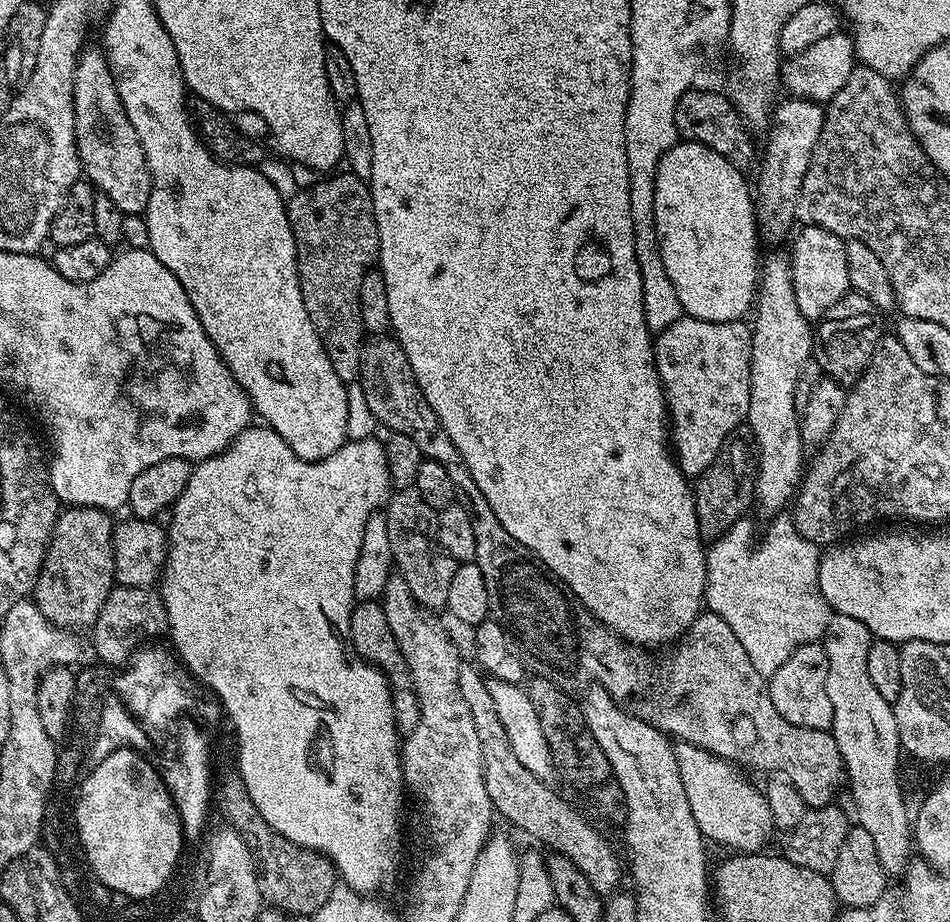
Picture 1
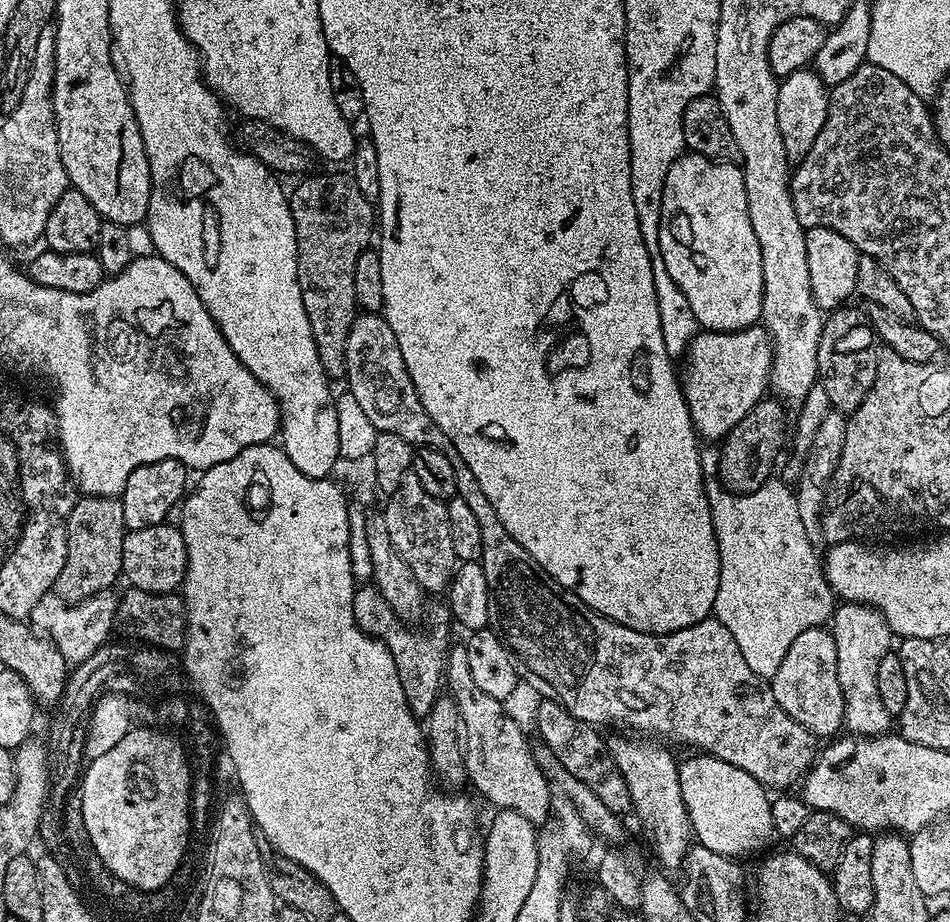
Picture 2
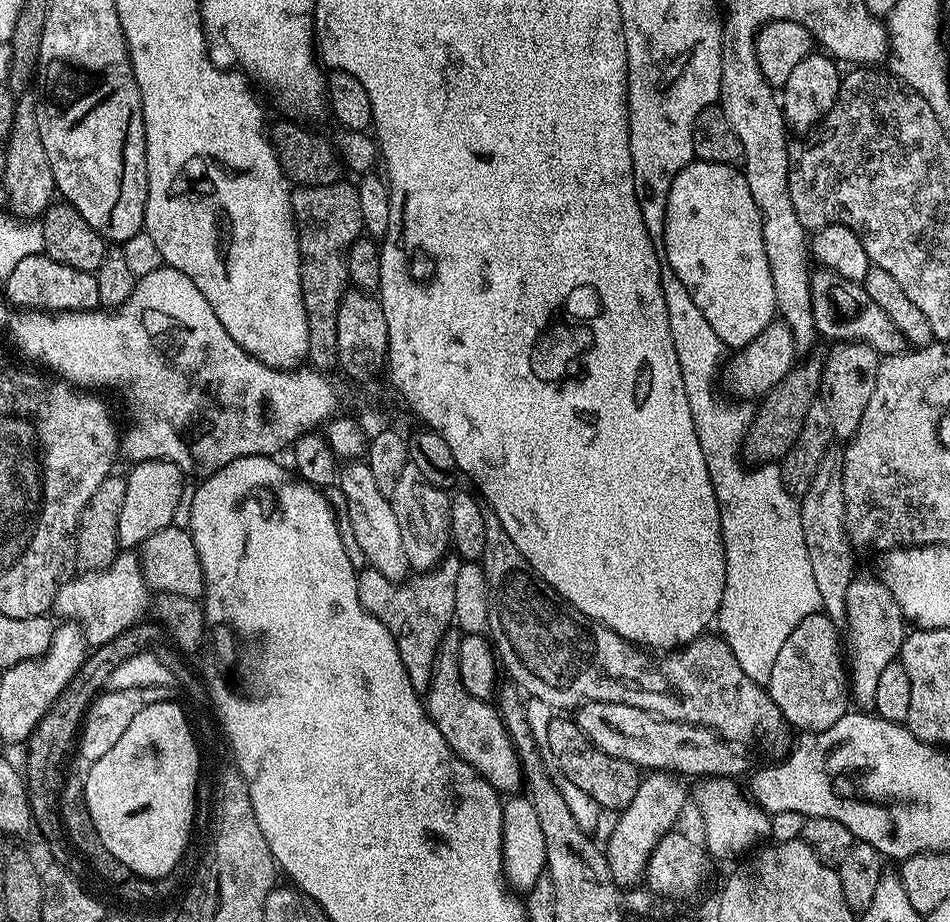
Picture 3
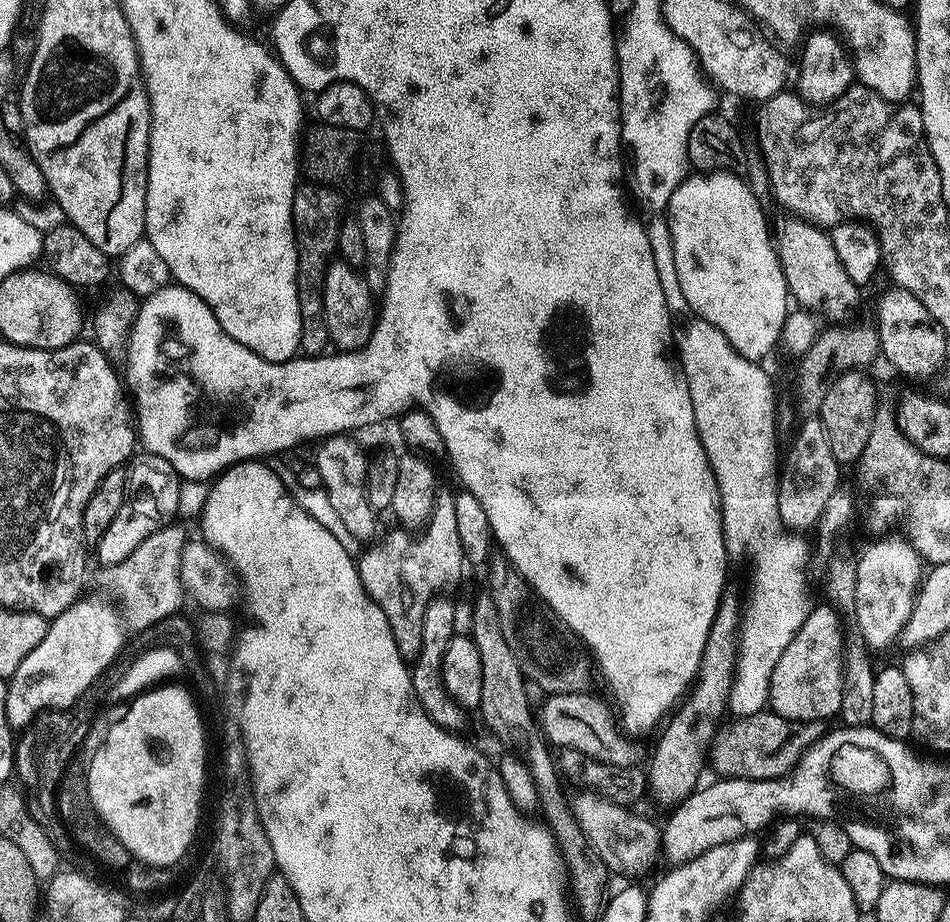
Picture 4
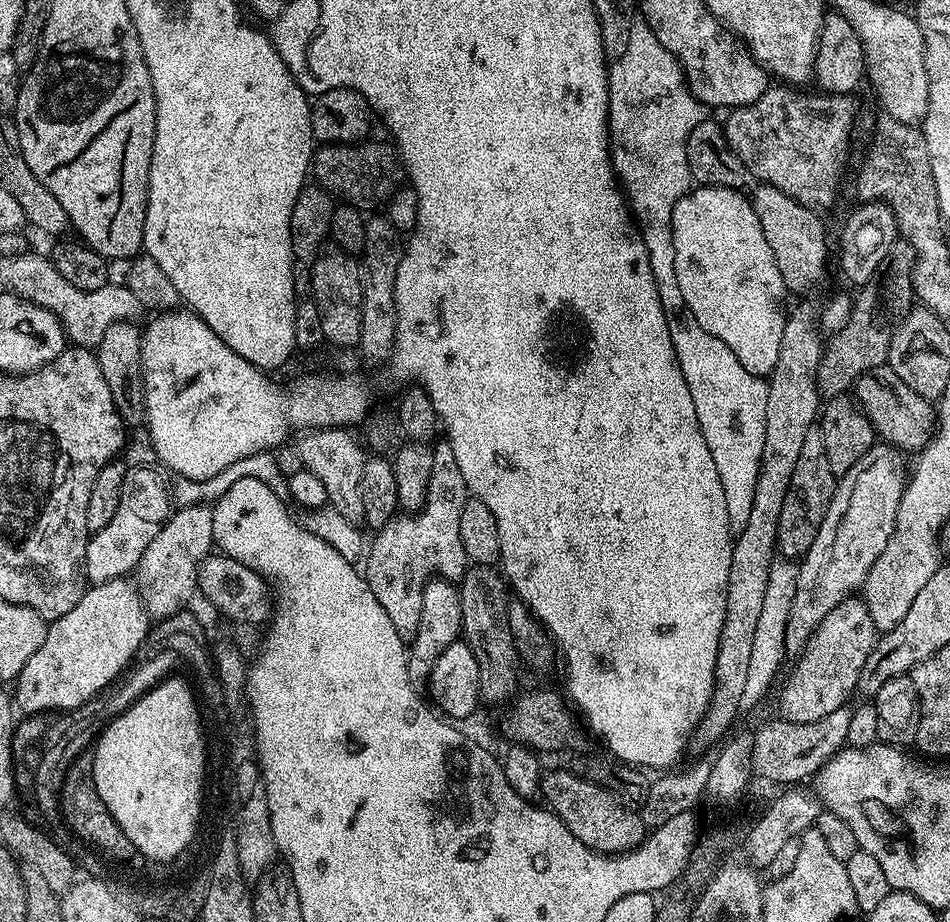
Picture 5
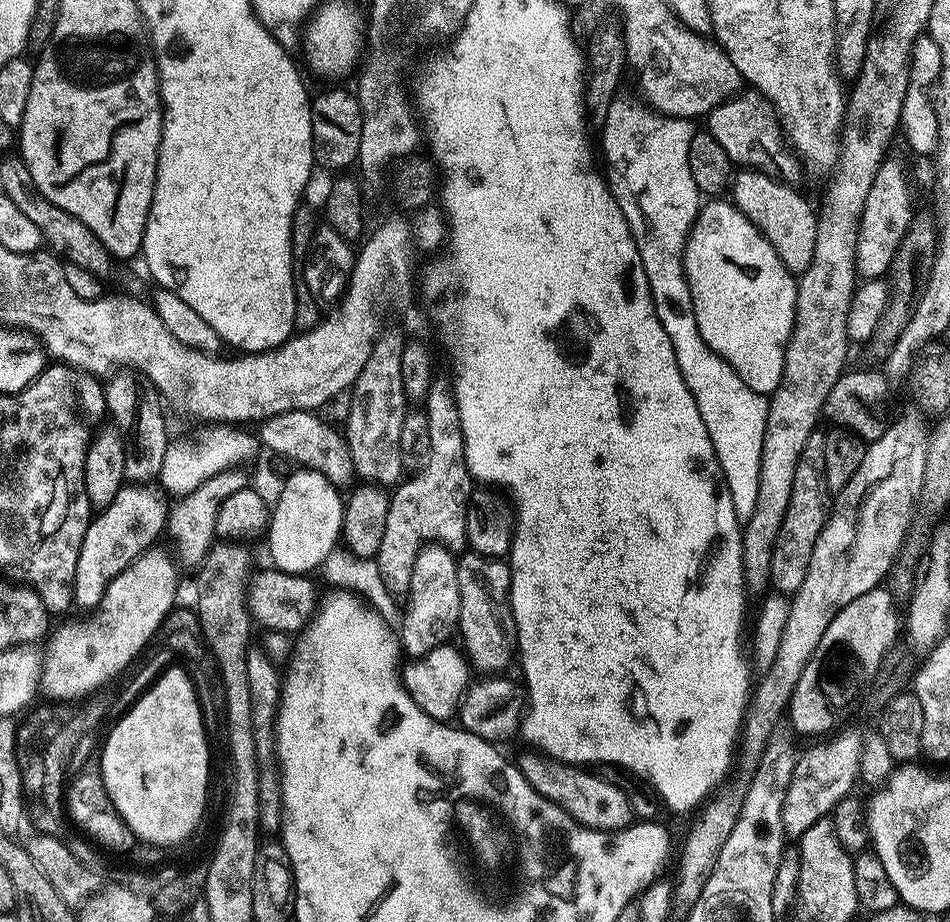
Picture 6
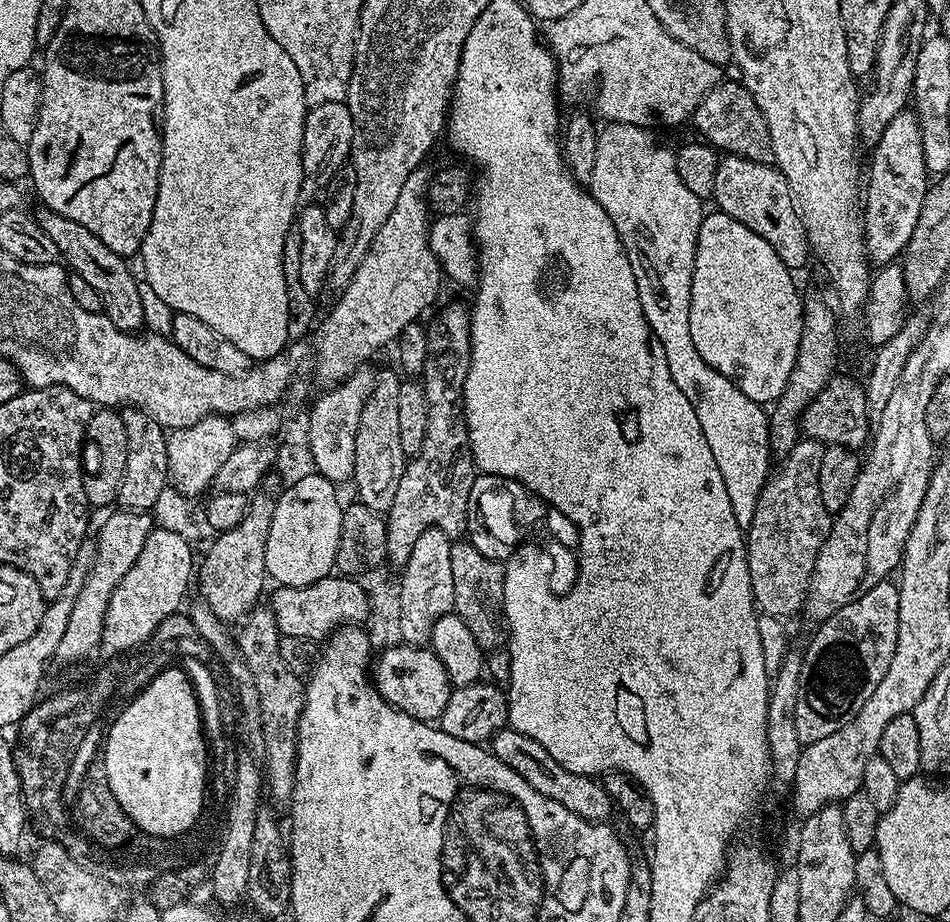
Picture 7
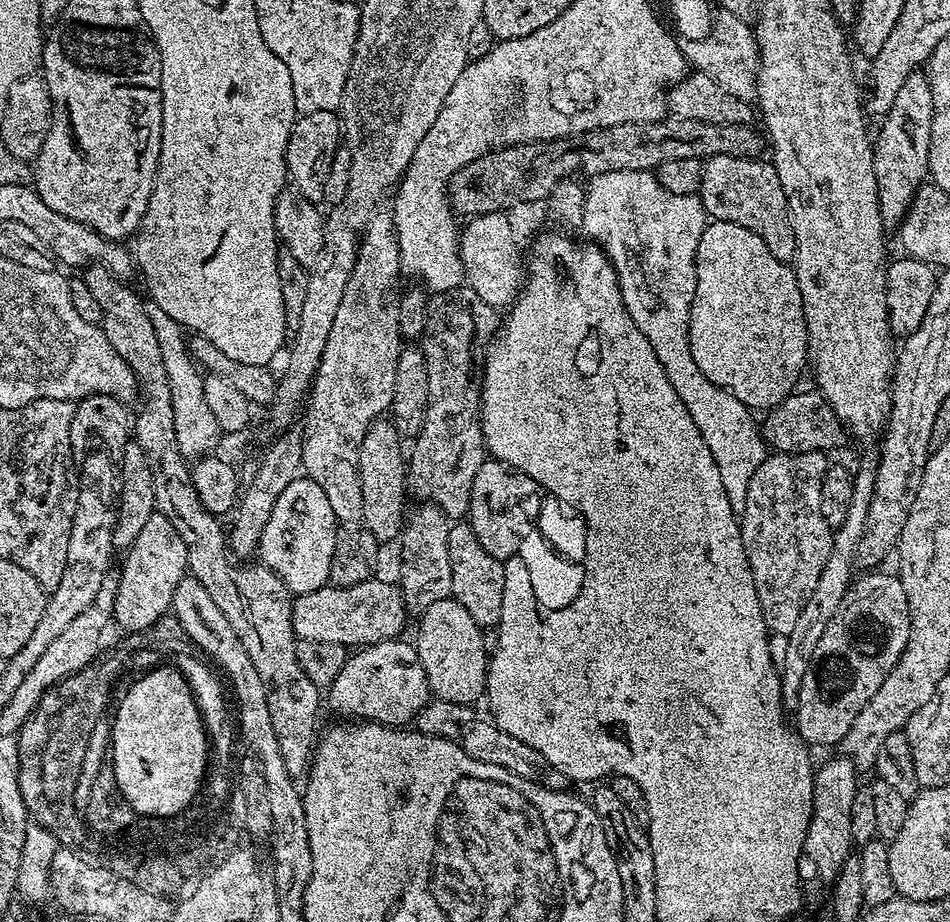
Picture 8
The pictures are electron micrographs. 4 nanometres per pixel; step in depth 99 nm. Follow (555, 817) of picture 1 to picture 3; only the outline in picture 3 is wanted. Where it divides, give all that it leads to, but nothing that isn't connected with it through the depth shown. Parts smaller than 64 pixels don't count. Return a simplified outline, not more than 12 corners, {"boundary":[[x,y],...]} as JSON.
{"boundary":[[459,643],[440,645],[428,716],[501,794],[524,769],[497,705],[462,684]]}

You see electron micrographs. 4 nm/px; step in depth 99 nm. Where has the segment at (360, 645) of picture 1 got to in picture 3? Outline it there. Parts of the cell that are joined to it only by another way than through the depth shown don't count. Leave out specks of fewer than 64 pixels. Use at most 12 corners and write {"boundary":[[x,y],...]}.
{"boundary":[[449,554],[403,582],[369,567],[358,602],[390,630],[427,693],[454,620],[461,563]]}

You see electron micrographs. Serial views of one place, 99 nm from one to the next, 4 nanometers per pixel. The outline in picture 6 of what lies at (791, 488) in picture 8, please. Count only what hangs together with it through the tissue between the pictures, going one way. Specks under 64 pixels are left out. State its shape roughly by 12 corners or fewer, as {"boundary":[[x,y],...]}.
{"boundary":[[810,434],[774,542],[771,587],[795,594],[828,521],[826,438]]}

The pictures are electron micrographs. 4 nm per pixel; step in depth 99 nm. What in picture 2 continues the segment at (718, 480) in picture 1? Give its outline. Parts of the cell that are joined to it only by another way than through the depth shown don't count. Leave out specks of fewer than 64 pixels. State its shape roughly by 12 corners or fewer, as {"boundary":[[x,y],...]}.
{"boundary":[[765,398],[719,445],[729,492],[758,490],[787,443],[783,404]]}

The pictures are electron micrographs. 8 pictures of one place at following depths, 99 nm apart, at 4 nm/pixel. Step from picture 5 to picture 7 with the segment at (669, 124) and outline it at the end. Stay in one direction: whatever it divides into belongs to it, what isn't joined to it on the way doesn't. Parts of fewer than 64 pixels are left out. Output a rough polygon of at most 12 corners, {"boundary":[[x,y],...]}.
{"boundary":[[605,123],[590,191],[726,482],[755,518],[769,413],[690,338],[706,208],[649,129]]}

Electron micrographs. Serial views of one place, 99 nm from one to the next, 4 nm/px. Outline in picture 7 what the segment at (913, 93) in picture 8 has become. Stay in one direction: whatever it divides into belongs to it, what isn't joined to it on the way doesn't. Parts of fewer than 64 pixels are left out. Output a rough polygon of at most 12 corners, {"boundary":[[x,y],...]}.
{"boundary":[[915,111],[871,152],[862,200],[873,265],[903,257],[928,193]]}

